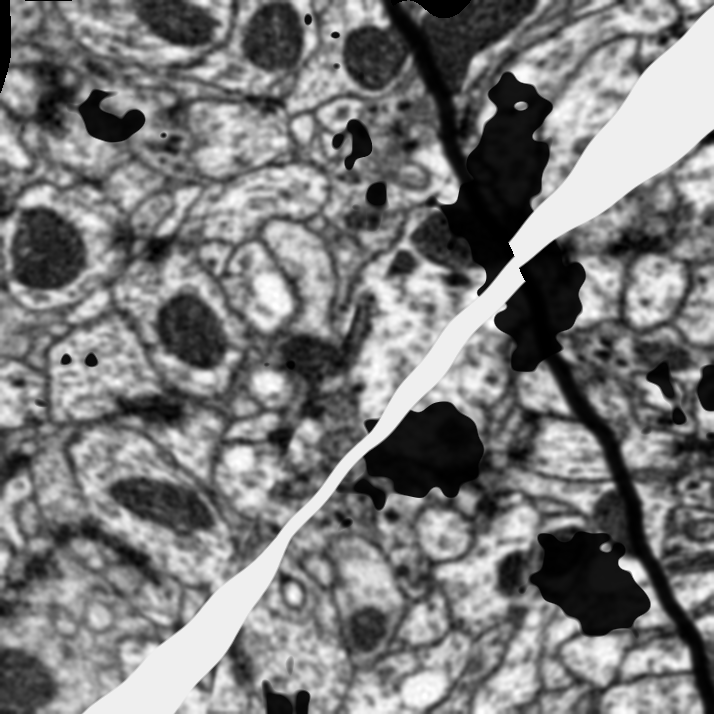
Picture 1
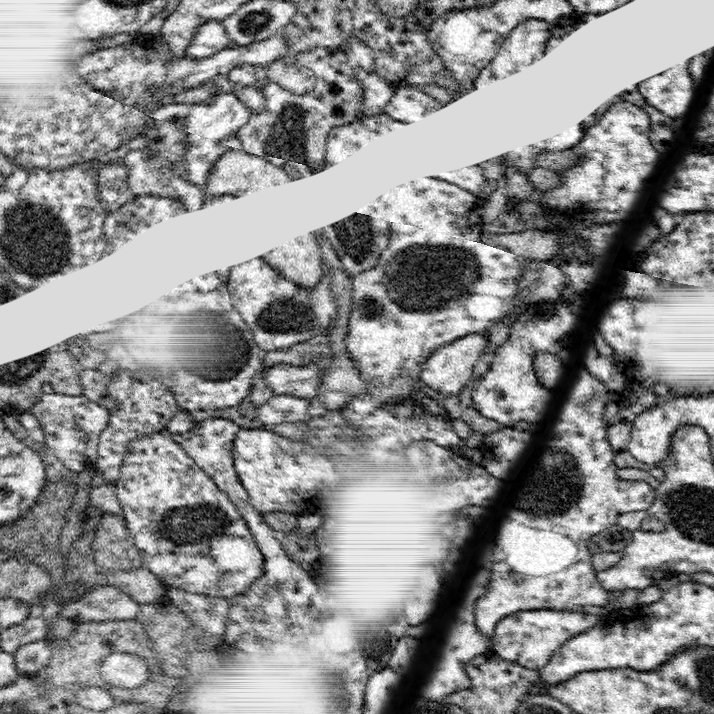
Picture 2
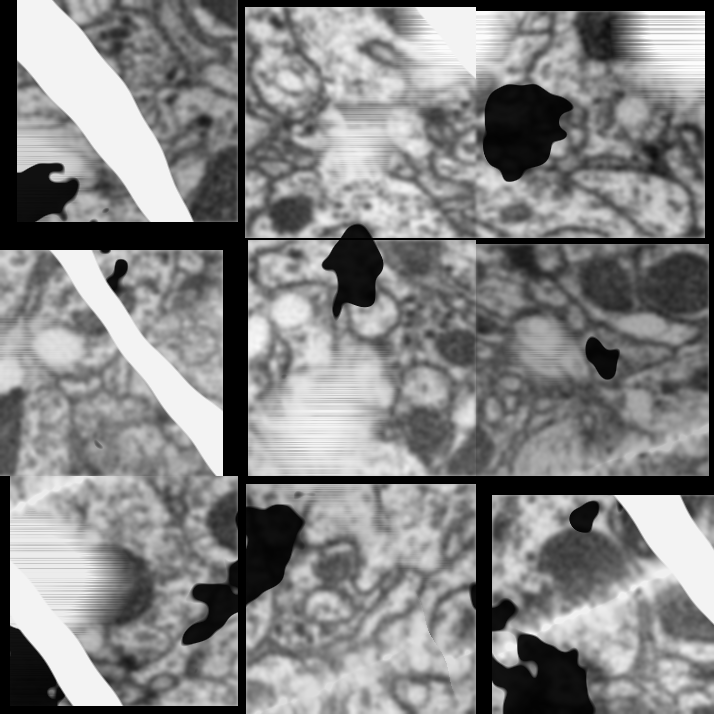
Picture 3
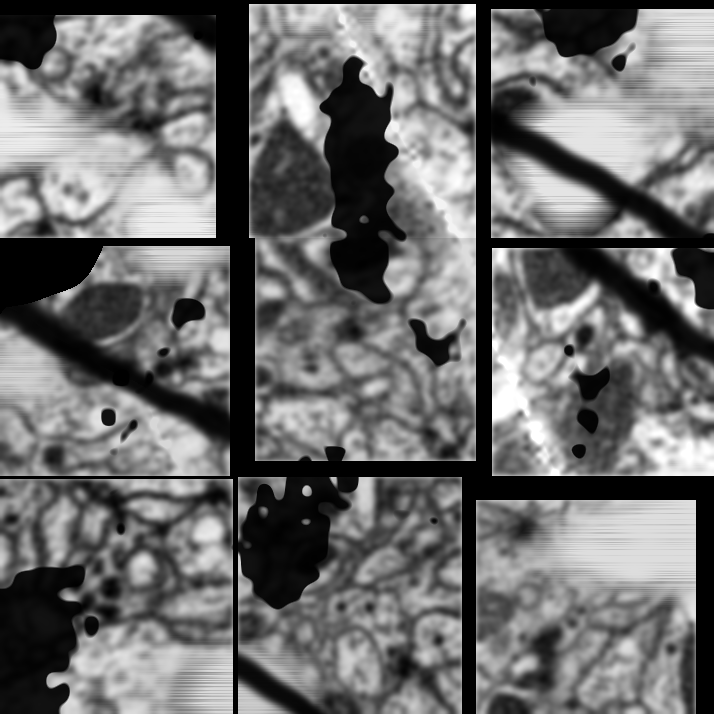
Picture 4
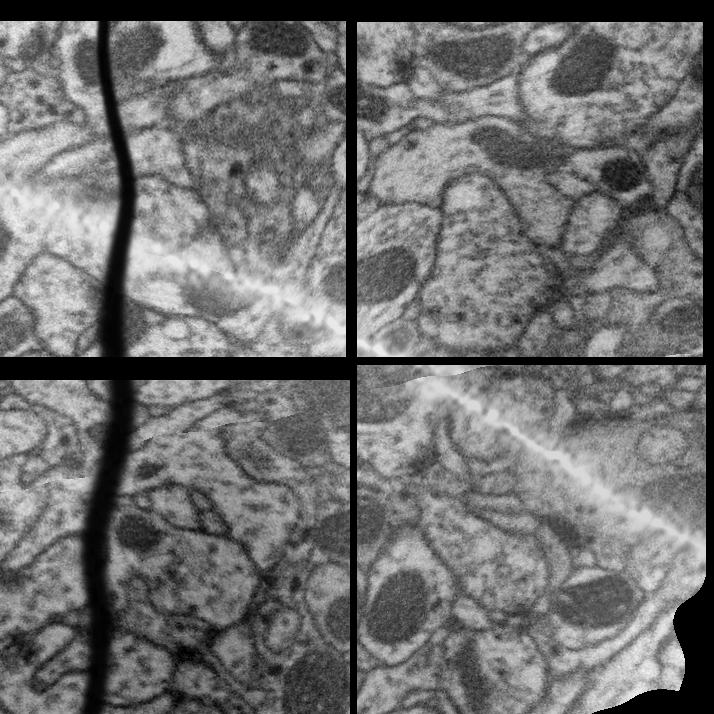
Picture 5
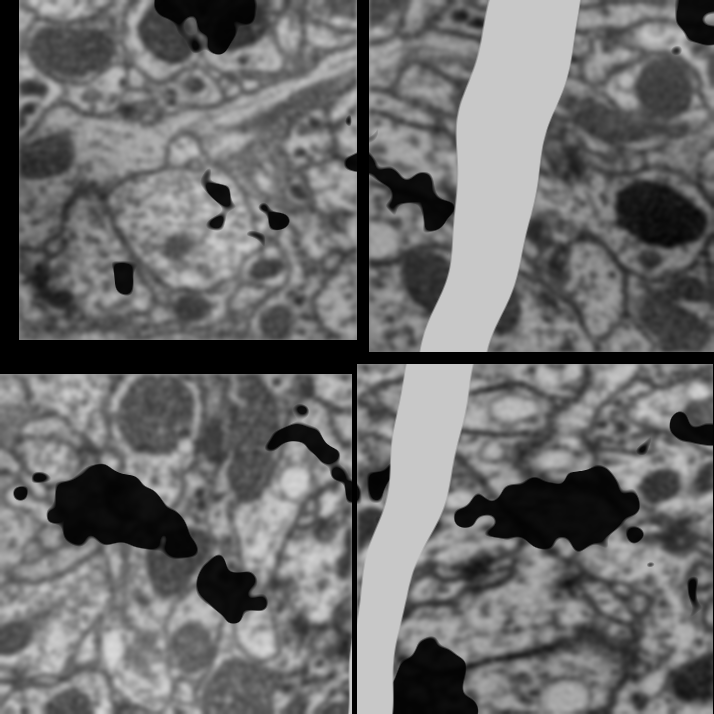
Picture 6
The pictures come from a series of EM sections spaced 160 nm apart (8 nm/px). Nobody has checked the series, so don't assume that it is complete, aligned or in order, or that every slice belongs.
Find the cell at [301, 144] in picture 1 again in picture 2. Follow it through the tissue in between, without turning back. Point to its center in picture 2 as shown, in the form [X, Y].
[211, 39]

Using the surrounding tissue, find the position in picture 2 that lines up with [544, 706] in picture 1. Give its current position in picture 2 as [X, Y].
[481, 672]

